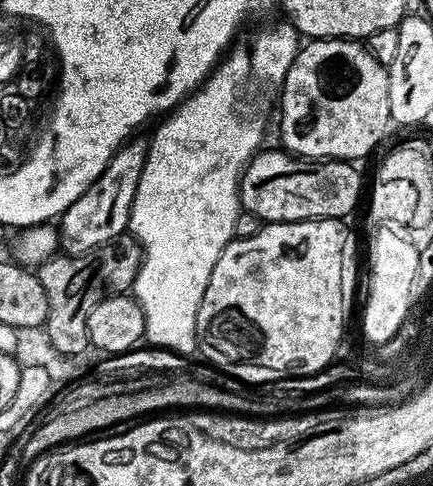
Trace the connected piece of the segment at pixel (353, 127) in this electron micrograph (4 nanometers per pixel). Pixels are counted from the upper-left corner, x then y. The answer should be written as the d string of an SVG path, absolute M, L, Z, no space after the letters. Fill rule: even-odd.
M316 38L307 41L292 60L288 76L280 87L282 119L278 130L282 133L281 145L299 158L337 160L353 163L354 158L370 154L378 141L392 126L388 104L388 70L370 54L361 41L349 38Z

